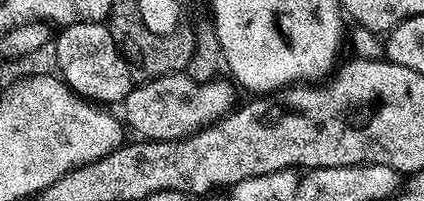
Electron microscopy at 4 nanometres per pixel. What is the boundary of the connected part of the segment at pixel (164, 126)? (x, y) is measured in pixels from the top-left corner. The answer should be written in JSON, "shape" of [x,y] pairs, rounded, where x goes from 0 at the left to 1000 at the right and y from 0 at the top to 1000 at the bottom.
{"shape":[[[399,363],[380,378],[356,408],[333,413],[314,433],[288,512],[290,592],[307,632],[325,657],[325,677],[347,697],[427,697],[439,677],[469,657],[495,617],[533,577],[550,552],[559,522],[557,453],[559,433],[540,398],[507,388],[502,398],[469,403],[446,378],[446,363]]]}

